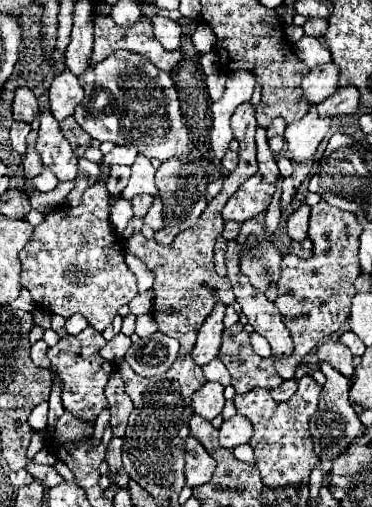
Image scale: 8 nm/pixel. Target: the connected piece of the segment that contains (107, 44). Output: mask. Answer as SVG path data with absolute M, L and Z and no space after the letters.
M95 17L95 45L91 65L103 61L109 53L117 49L141 53L157 63L157 67L163 71L171 71L181 59L181 51L163 51L163 45L159 45L159 41L151 35L151 23L147 17L139 19L139 23L129 29L117 27L111 17Z

